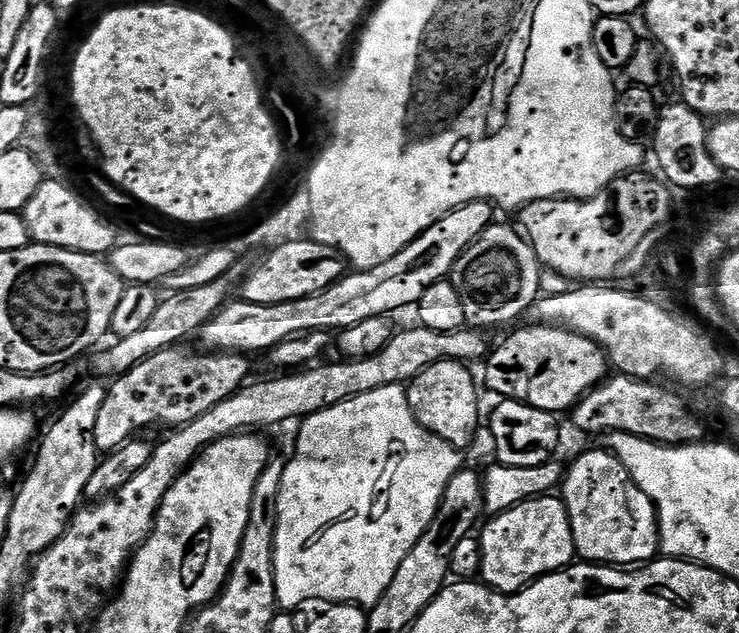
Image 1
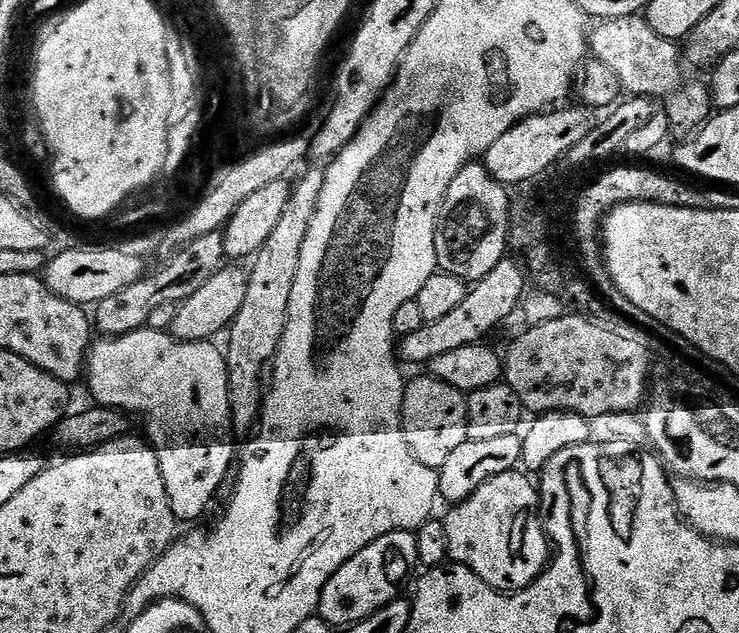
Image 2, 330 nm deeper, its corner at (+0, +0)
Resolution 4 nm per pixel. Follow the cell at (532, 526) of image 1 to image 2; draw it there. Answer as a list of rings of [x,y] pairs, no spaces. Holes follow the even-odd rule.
[[[520,470],[498,474],[451,511],[443,517],[449,557],[471,568],[492,588],[509,594],[521,592],[547,569],[550,541],[540,518],[540,494],[531,475]]]

